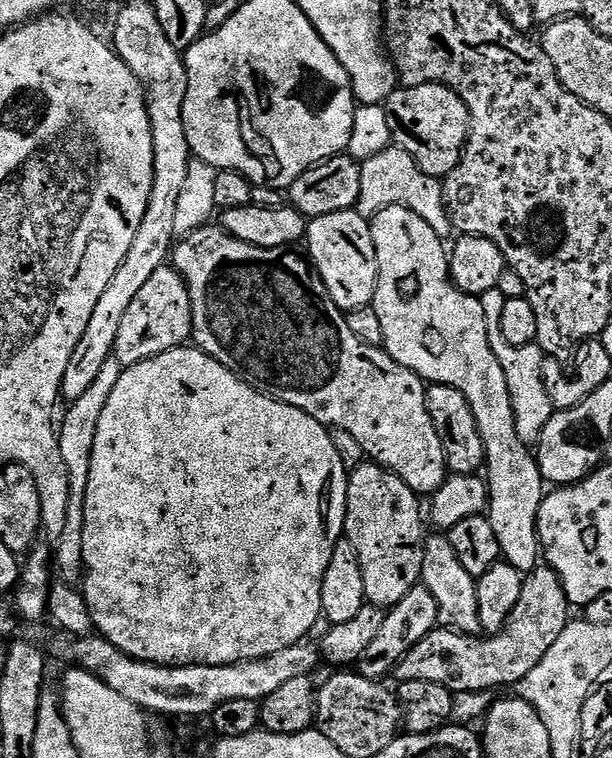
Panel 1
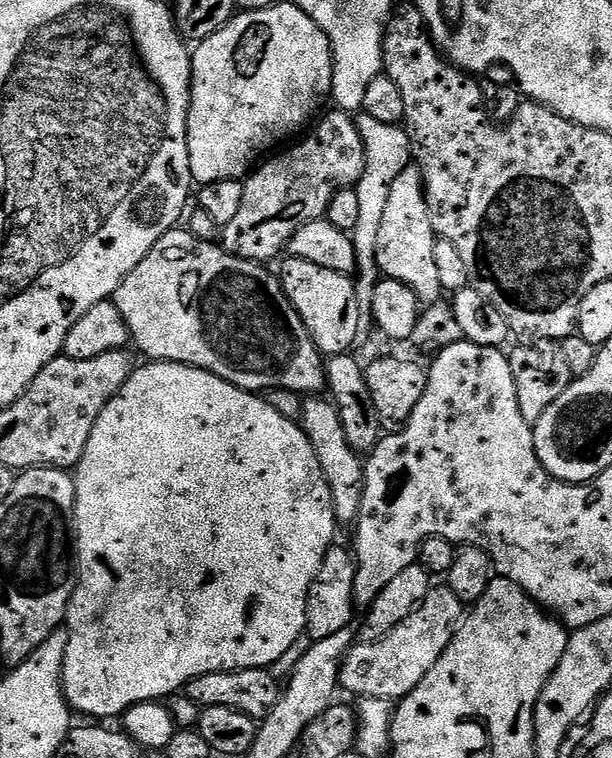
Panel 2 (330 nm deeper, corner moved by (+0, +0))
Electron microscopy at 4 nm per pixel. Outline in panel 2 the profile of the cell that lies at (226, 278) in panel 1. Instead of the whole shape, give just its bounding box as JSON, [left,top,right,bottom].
[114,230,326,394]

